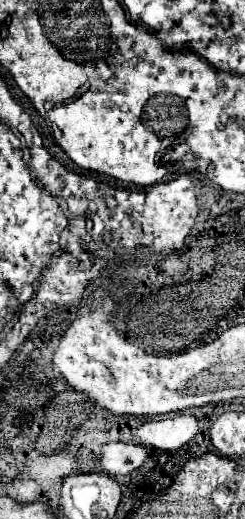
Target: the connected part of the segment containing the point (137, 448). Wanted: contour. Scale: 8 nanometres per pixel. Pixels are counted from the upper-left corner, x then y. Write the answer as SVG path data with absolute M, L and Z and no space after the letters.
M109 442L103 448L103 468L111 474L111 476L119 476L119 474L127 474L137 470L145 458L149 456L149 450L141 444L133 444L133 442Z

